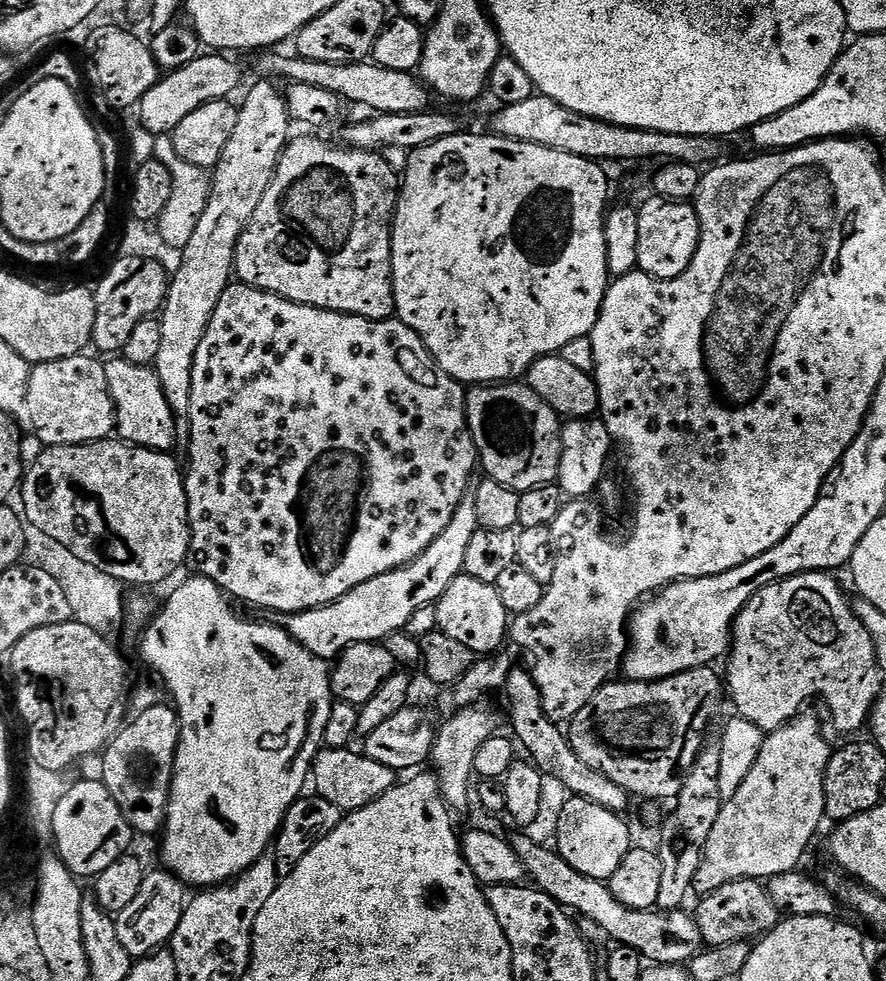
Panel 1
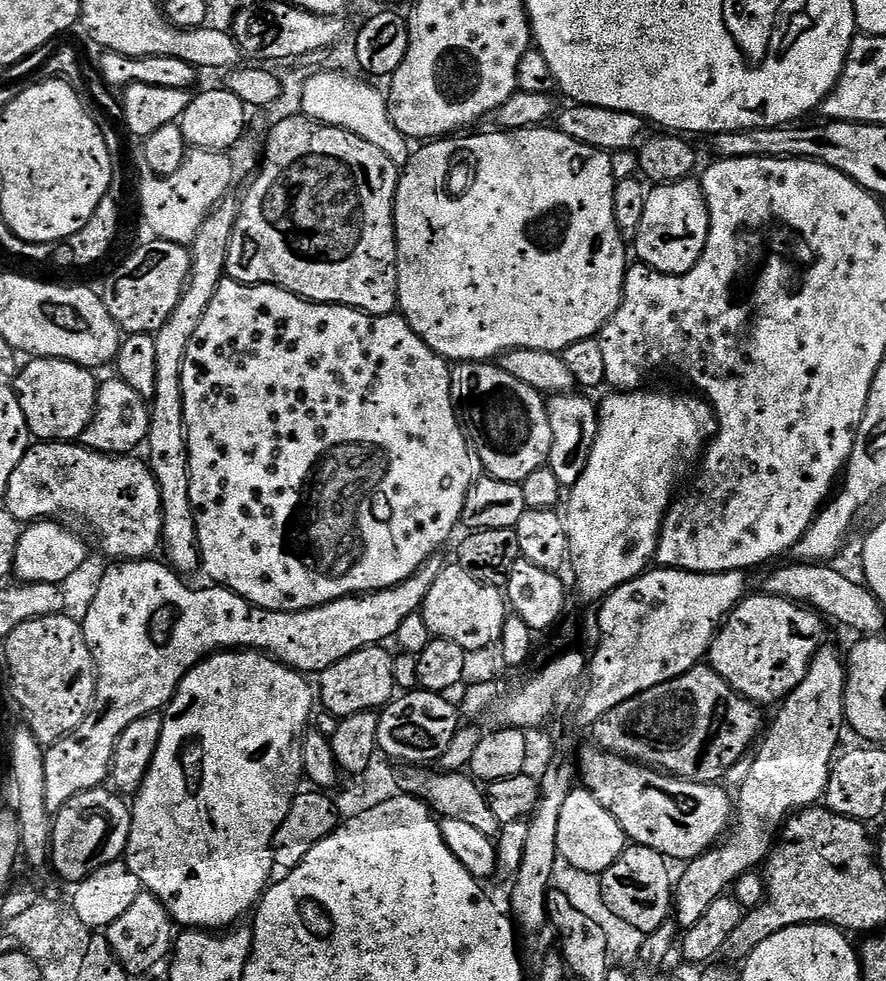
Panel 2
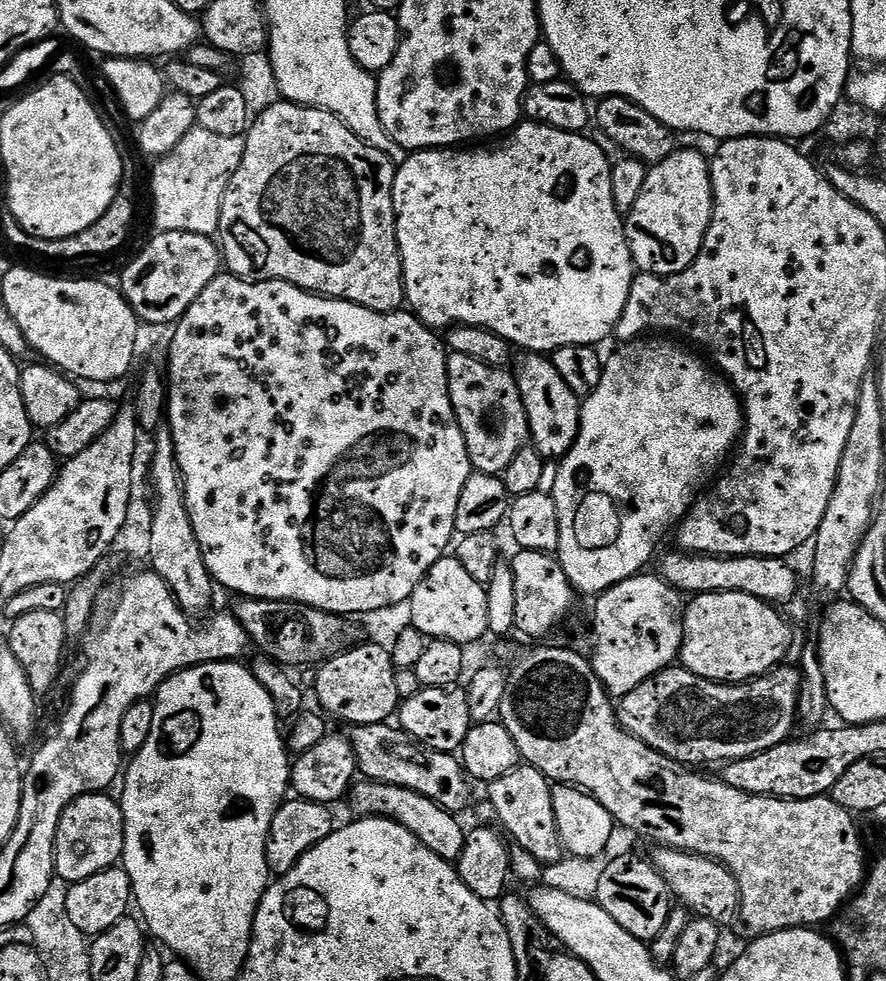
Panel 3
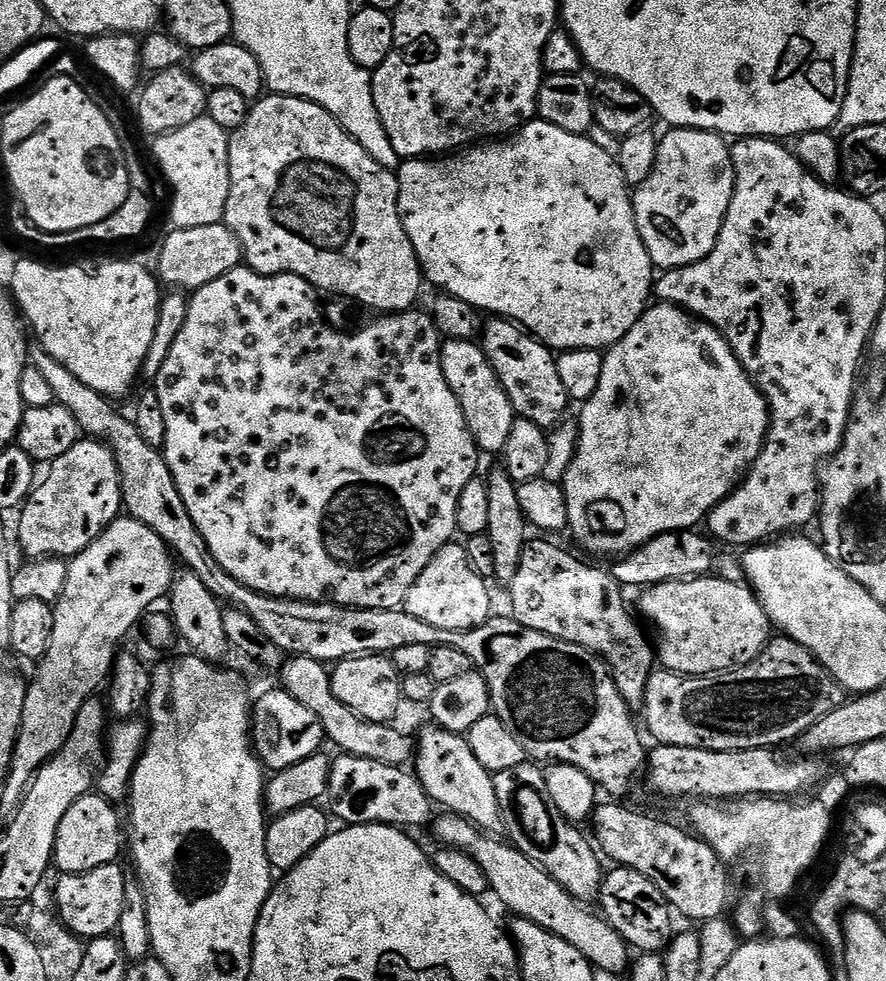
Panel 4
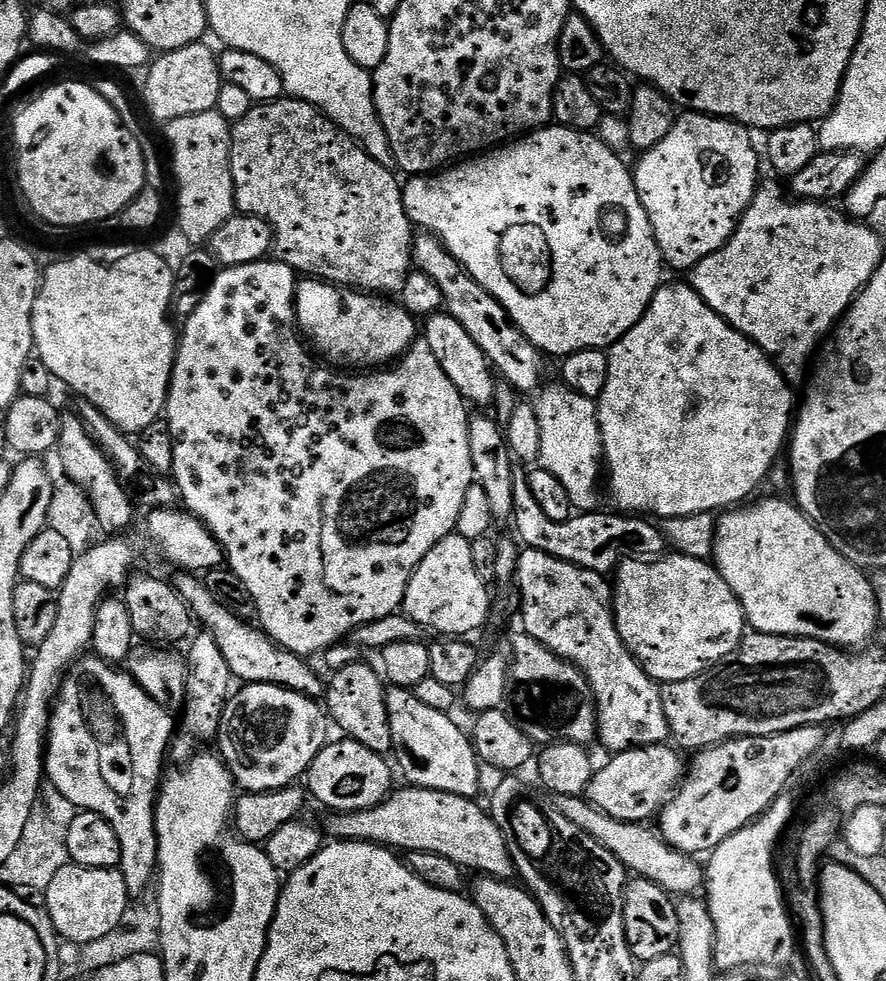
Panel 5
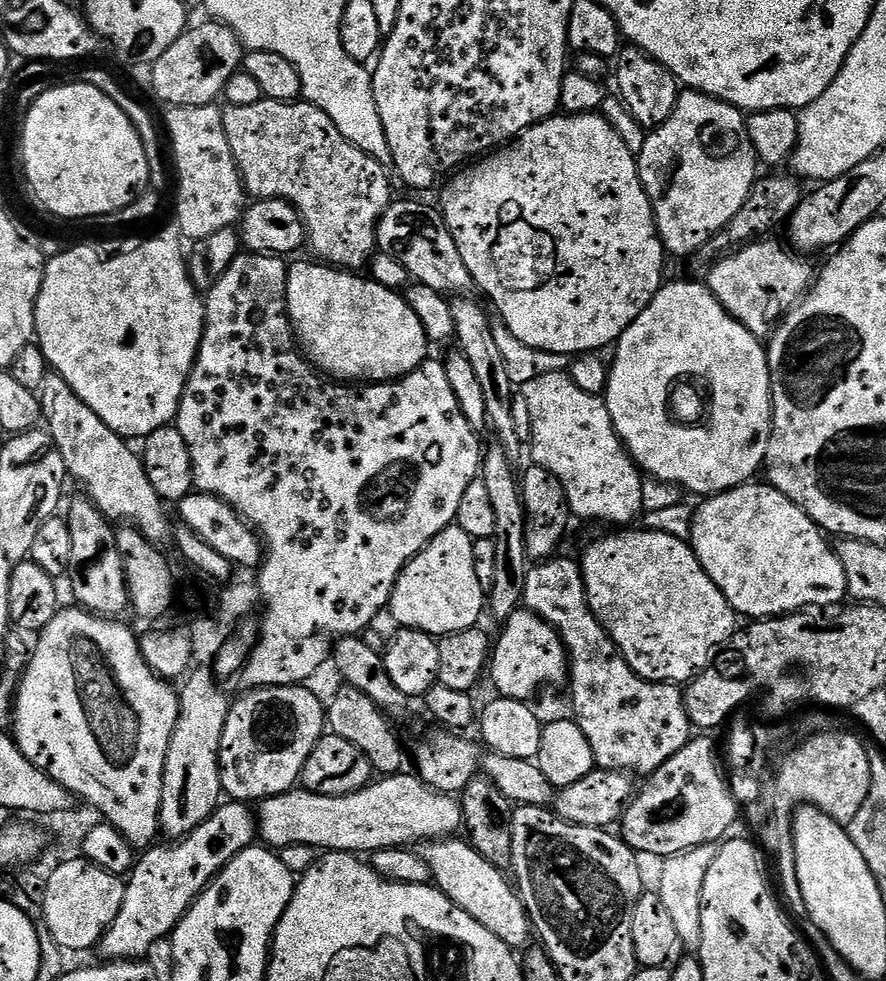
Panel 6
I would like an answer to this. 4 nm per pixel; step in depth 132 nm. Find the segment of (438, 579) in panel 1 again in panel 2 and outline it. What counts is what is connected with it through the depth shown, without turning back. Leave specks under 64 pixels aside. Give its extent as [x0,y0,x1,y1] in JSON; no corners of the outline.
[44,555,440,814]

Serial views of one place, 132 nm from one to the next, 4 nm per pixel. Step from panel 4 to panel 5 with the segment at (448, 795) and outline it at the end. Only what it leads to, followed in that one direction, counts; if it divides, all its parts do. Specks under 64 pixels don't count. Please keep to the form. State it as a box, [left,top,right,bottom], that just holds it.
[386,686,482,798]

